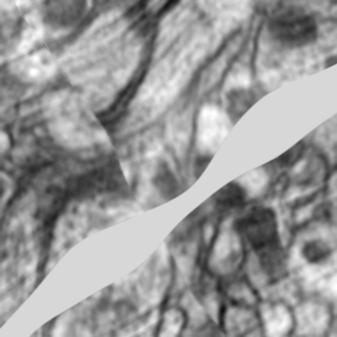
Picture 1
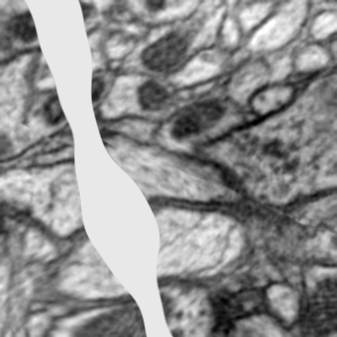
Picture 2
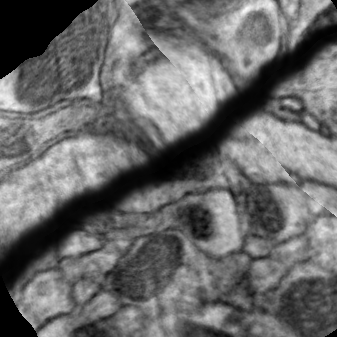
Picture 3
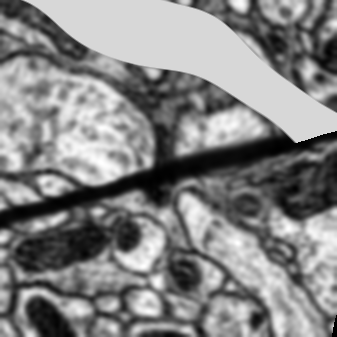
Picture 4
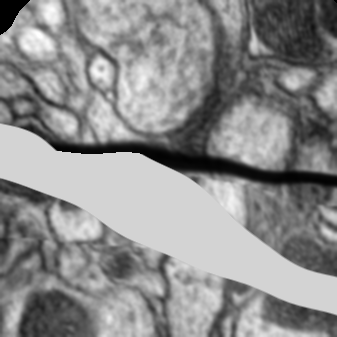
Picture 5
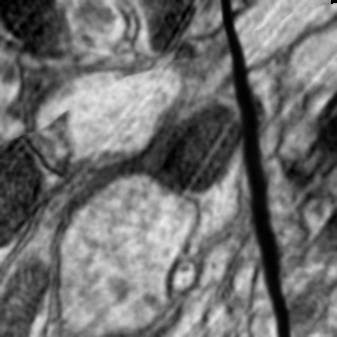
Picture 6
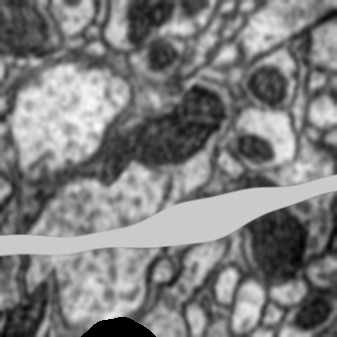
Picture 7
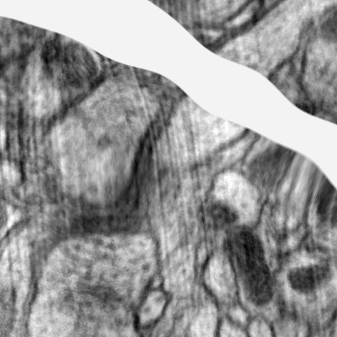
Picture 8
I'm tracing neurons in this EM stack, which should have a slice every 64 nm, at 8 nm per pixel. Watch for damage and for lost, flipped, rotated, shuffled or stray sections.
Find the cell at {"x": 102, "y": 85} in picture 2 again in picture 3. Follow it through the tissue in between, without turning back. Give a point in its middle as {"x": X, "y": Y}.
{"x": 276, "y": 212}

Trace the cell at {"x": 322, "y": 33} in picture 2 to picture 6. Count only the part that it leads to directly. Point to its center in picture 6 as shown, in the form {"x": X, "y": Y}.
{"x": 219, "y": 319}

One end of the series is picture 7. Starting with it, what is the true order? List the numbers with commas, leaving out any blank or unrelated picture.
7, 6, 3, 4, 5, 8, 1, 2

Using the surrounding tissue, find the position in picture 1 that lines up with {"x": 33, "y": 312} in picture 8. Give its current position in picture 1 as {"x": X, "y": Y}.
{"x": 58, "y": 328}

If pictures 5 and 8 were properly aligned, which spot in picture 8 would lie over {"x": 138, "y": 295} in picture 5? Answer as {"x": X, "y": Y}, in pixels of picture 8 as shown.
{"x": 306, "y": 79}

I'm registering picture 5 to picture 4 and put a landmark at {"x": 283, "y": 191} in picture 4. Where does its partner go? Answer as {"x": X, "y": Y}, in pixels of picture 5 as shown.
{"x": 286, "y": 248}

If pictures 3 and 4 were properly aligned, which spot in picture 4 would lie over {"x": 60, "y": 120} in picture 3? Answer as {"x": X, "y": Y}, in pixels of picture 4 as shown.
{"x": 109, "y": 65}

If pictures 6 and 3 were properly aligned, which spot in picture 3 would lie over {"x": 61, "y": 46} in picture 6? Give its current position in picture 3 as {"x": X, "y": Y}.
{"x": 214, "y": 21}

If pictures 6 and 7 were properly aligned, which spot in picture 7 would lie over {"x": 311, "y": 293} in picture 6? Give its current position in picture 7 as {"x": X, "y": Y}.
{"x": 324, "y": 298}

